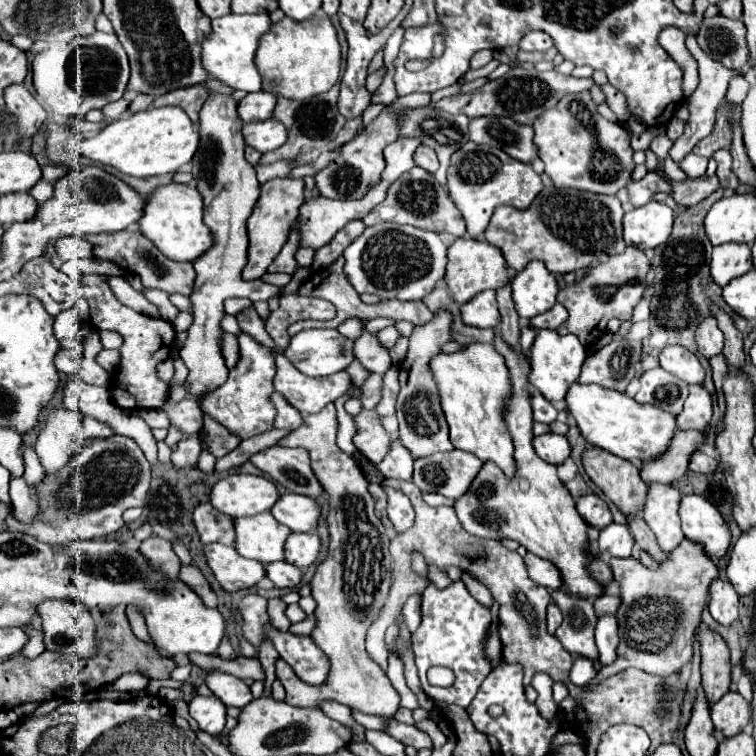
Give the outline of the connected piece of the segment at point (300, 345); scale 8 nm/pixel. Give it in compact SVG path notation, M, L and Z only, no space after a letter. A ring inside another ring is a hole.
M308 329L292 337L284 353L302 373L324 377L344 371L354 357L354 343L336 329Z

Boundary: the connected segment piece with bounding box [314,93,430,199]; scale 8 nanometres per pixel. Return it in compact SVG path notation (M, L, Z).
M412 93L406 97L398 97L392 105L384 107L382 113L364 129L360 135L356 135L350 143L342 147L342 155L332 161L328 167L318 171L316 177L316 187L322 197L328 199L360 199L366 195L370 187L380 183L380 175L384 171L384 147L392 141L398 139L398 121L406 113L406 109L416 109L416 107L426 107L430 103L428 93Z

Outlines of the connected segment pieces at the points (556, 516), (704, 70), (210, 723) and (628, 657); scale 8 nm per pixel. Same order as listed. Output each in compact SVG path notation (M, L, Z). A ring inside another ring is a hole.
M496 333L494 347L500 355L504 355L506 365L510 369L512 397L508 399L508 405L506 405L508 415L504 419L514 439L514 447L516 447L514 457L516 457L518 471L514 479L510 481L500 471L500 467L496 467L496 463L484 463L482 471L472 481L470 489L460 499L456 499L454 511L462 527L470 535L484 537L484 539L496 539L496 541L502 541L502 539L518 541L530 553L556 565L556 569L562 575L562 585L566 587L566 591L580 595L584 599L596 599L604 593L604 585L600 585L600 581L596 581L588 571L588 565L592 561L590 535L588 535L590 527L578 515L576 503L570 491L566 489L566 485L562 485L562 481L556 475L556 467L550 463L544 463L532 447L534 419L532 419L530 395L526 391L530 365L522 353L512 351L512 347L508 347L502 341L500 333Z
M688 35L686 37L686 47L688 47L688 51L692 53L692 57L698 61L700 83L698 83L696 91L688 97L688 111L690 111L690 117L688 123L686 123L684 135L682 135L678 141L674 141L674 147L670 149L670 157L672 157L676 163L680 163L680 161L692 151L692 147L694 147L700 139L704 139L706 135L712 133L714 117L716 117L716 109L718 109L720 103L724 103L724 97L726 97L726 91L728 91L728 83L730 83L730 79L732 79L734 75L738 75L736 71L726 69L724 65L720 65L720 63L712 61L708 55L704 55L704 51L700 51L700 47L698 47L694 35Z
M196 695L190 703L190 717L198 721L200 729L210 733L210 735L220 735L226 723L226 705L220 703L220 699L216 699L214 695L204 697L204 695Z
M684 539L680 543L680 547L676 547L676 551L668 553L666 563L656 565L656 569L642 565L640 559L634 559L634 557L628 557L628 559L616 559L614 557L610 561L610 569L614 573L614 579L620 585L620 597L622 597L622 603L616 611L620 643L618 643L618 649L616 649L616 661L612 665L604 667L598 673L598 677L589 681L586 687L589 689L598 685L608 675L620 673L628 667L644 669L646 673L652 673L652 675L658 675L658 677L668 677L670 673L678 673L684 667L684 663L690 661L690 657L692 657L694 633L696 633L698 625L702 623L702 609L708 601L708 587L718 577L718 569L714 565L714 561L708 559L708 555L704 553L704 549L700 545Z

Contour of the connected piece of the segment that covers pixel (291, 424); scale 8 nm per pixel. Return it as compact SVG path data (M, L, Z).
M274 393L272 395L272 401L274 401L274 407L278 411L276 415L276 421L274 421L274 427L278 429L298 429L300 423L302 423L302 415L300 411L296 411L280 393Z

